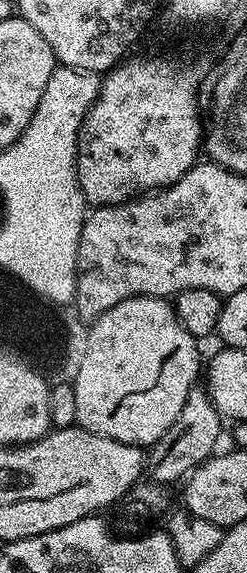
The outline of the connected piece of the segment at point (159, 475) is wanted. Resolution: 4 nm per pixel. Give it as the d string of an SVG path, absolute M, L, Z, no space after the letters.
M194 392L189 401L183 403L183 411L179 411L179 419L171 423L167 435L163 435L151 446L151 452L147 457L148 476L153 476L150 478L157 483L177 480L180 482L188 477L197 465L214 456L218 448L217 440L221 437L221 424L223 424L221 412L210 401L208 392Z

